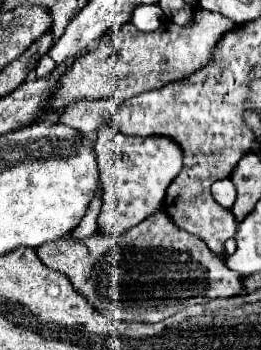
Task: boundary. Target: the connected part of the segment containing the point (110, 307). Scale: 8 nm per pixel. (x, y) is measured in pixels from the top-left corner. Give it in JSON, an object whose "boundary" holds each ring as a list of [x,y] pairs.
{"boundary":[[[157,211],[151,215],[151,219],[145,219],[139,227],[135,227],[135,235],[123,235],[117,239],[91,235],[79,243],[73,243],[69,235],[65,235],[55,243],[45,243],[39,247],[37,255],[45,267],[63,273],[75,291],[81,293],[95,311],[119,323],[157,323],[185,307],[201,305],[207,299],[233,297],[241,293],[241,279],[235,275],[235,271],[227,269],[225,257],[211,255],[209,247],[199,237],[179,231],[179,227],[171,227],[171,219],[167,219],[165,211]]]}

